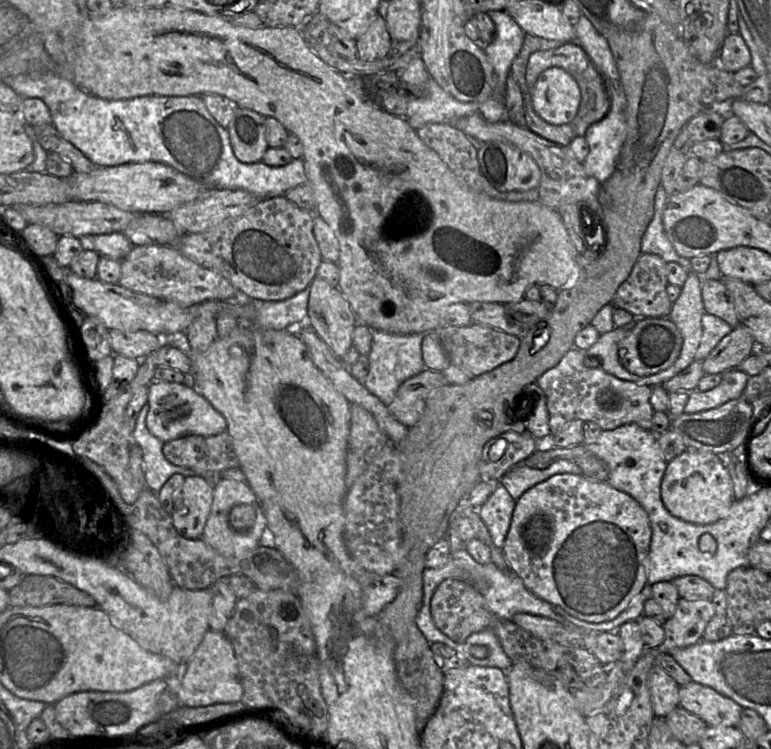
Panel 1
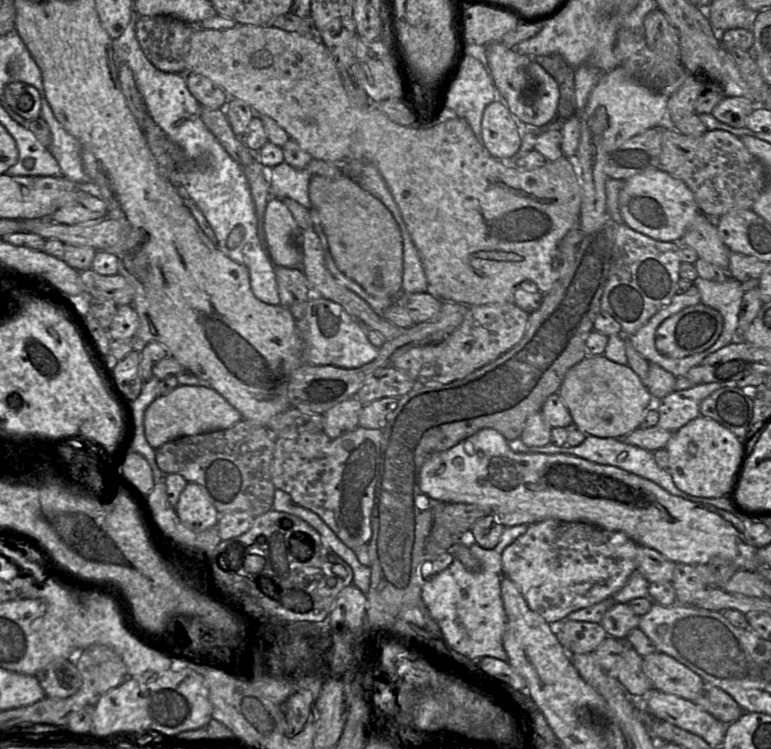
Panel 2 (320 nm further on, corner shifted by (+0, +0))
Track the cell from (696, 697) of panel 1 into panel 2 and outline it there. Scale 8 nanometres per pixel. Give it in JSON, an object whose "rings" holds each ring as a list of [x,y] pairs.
{"rings":[[[655,652],[643,658],[643,671],[654,689],[695,701],[705,681],[673,657]]]}

